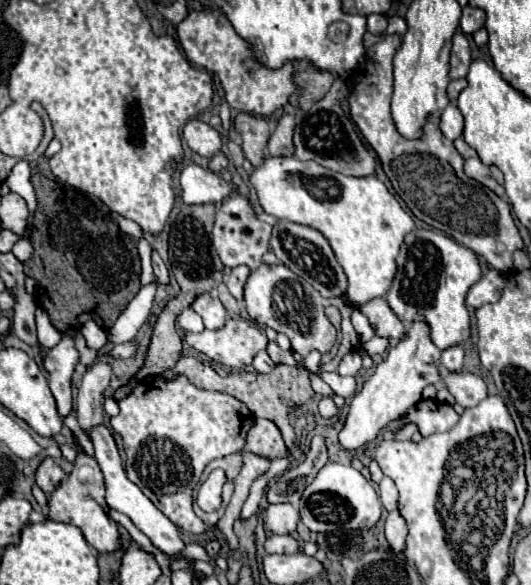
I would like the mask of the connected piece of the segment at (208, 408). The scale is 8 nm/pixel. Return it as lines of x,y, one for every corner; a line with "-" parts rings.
151,376
145,378
137,384
137,388
133,388
133,392
121,400
119,406
119,414
111,416
111,428
121,436
123,442
123,450
125,450
125,464
127,464
127,478
137,484
141,488
141,492
181,530
191,532
191,534
207,534
213,528
219,528
227,538
231,538
233,534
233,522
242,509
250,493
250,487
254,480
269,470
271,460
263,458
263,456
255,456
255,454
245,454
243,458
243,466
237,478
234,481
234,492
231,502
229,502
224,517
215,524
215,526
207,526
201,518
195,516
195,512
191,510
191,494
193,488
199,482
199,474
203,474
205,466
215,460
215,458
223,458
227,454
235,454
243,450
245,444
245,436
247,430
253,426
253,414
247,410
245,404
241,404
237,398
229,396
229,394
221,394
221,392
207,392
207,390
199,390
195,388
185,376
179,376
177,380
165,380
161,376

